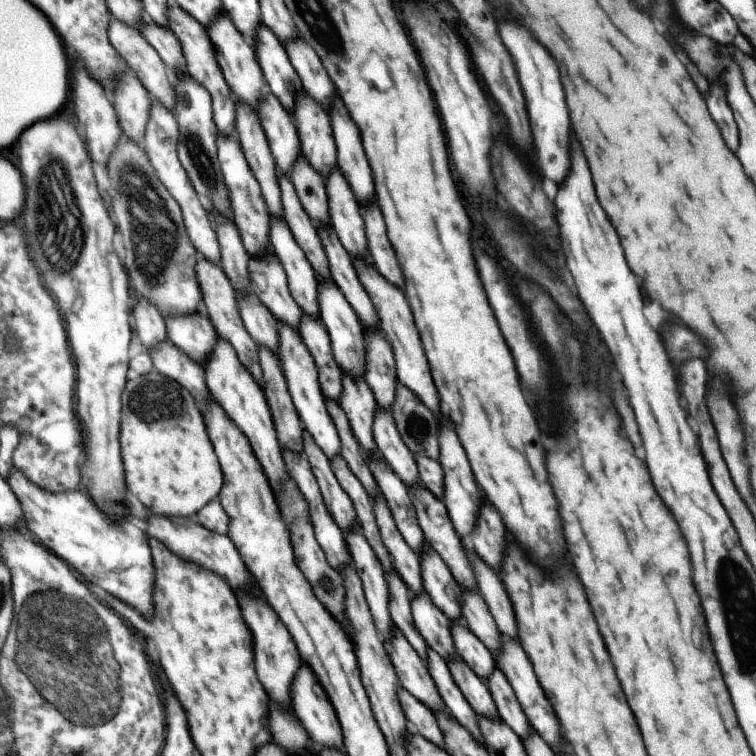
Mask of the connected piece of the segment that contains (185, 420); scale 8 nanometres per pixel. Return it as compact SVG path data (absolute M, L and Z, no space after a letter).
M155 367L147 374L131 372L127 390L123 389L123 460L127 466L127 490L153 514L159 516L193 518L209 501L217 499L222 488L221 464L211 450L211 441L205 434L205 426L199 410L195 408L191 393L174 379L162 375Z

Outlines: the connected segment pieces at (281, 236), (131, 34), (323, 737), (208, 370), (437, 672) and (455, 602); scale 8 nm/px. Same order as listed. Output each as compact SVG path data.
M270 211L269 216L270 250L273 250L285 271L290 295L303 313L315 317L321 323L318 318L316 272L295 242L284 219L271 215Z
M115 18L111 21L109 36L117 54L126 63L129 70L138 78L138 81L143 85L149 96L151 96L151 99L158 100L160 105L166 106L171 111L176 96L165 72L164 62L157 52L155 52L155 49L139 34L139 31L135 27L123 21L118 21Z
M303 664L299 678L295 678L295 702L291 702L291 706L299 722L303 722L307 734L311 734L315 746L341 748L337 716L307 664Z
M217 338L211 354L206 360L206 365L203 365L202 369L204 370L206 385L209 387L210 398L219 406L222 406L227 416L239 427L239 430L242 430L253 449L255 458L257 458L263 469L263 474L268 480L276 499L278 488L286 480L288 474L286 466L281 460L279 444L277 444L277 438L275 438L275 432L273 432L271 414L269 414L265 396L263 396L262 386L255 382L250 371L242 365L242 361L235 354L234 347L225 339Z
M426 648L426 669L430 673L439 696L445 703L446 710L458 721L461 726L466 727L474 739L481 744L482 739L479 727L476 723L476 714L457 688L455 681L450 675L445 660L432 648Z
M423 545L420 548L420 554L417 554L417 556L419 556L420 560L422 588L430 596L431 602L439 608L451 623L460 620L460 586L455 582L453 576L451 576L447 565L429 545Z

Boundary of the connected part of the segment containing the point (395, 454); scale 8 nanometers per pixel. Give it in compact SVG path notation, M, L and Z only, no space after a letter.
M375 407L371 430L379 456L399 476L399 480L405 486L420 484L414 456L401 440L390 409Z

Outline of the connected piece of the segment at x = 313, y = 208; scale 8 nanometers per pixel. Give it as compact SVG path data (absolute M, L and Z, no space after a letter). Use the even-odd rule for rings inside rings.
M299 152L297 165L294 166L293 172L287 174L287 177L293 183L302 206L315 226L329 226L323 176L312 169L307 159L301 156L301 152Z

